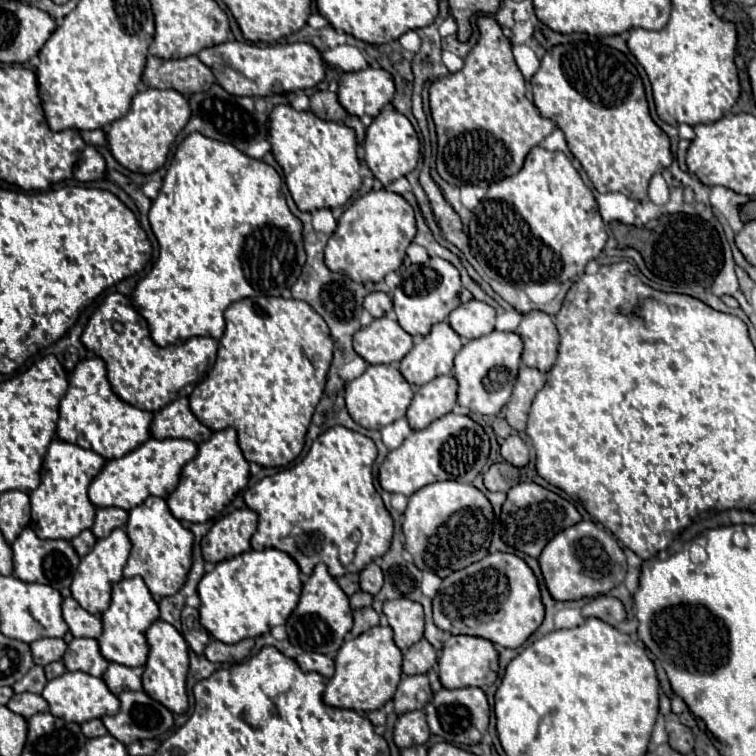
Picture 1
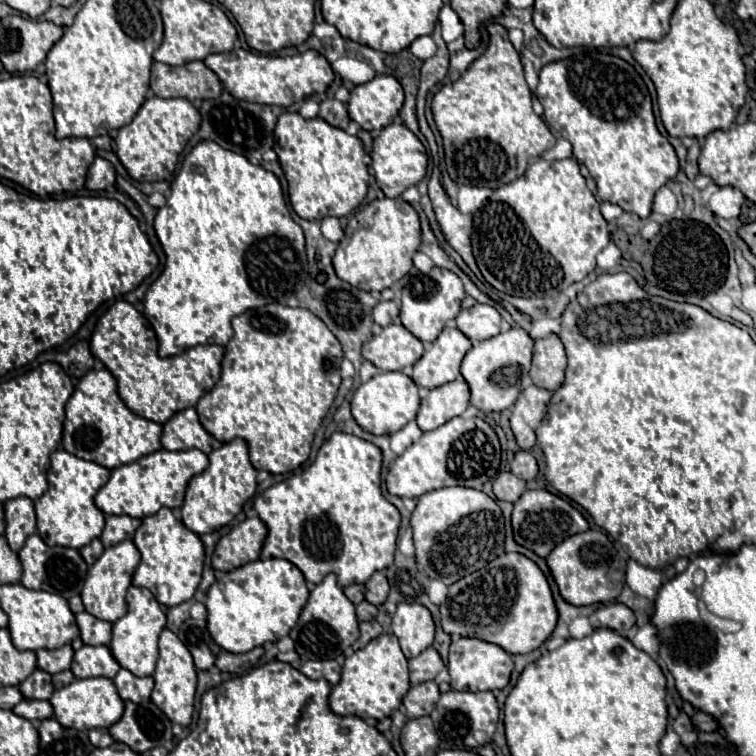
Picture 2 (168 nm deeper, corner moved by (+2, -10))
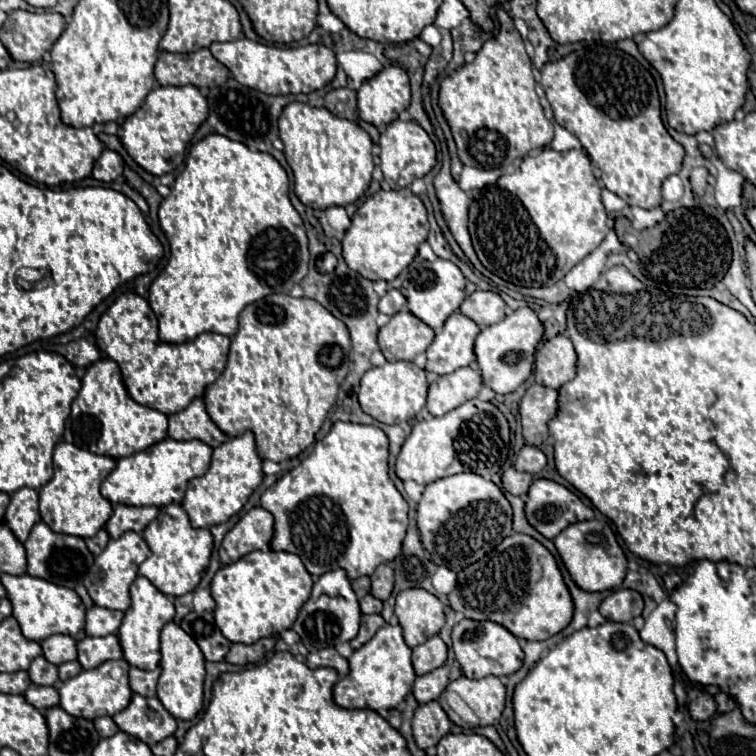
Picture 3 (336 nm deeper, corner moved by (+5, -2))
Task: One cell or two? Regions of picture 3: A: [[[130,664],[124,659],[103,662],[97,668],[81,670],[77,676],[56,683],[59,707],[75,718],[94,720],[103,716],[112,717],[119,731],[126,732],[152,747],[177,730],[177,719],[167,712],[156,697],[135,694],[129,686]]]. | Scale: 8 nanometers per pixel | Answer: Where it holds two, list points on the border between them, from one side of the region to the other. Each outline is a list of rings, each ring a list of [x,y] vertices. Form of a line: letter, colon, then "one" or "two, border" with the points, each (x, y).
A: two, border (134, 693), (128, 703), (111, 716)

